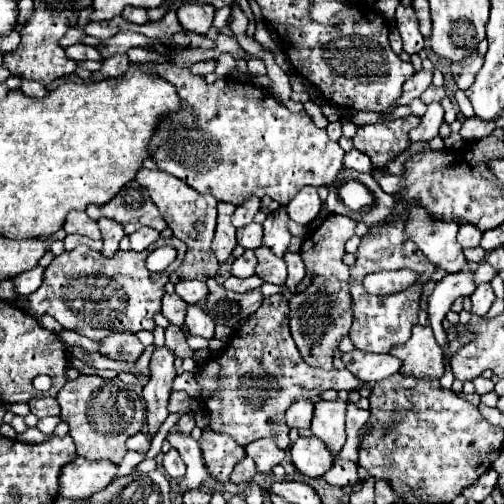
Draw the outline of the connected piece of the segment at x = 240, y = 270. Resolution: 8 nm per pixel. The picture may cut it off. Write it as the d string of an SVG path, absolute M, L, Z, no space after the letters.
M246 250L242 256L238 256L234 262L232 262L232 276L238 276L238 278L248 278L252 276L256 270L256 256L252 250Z

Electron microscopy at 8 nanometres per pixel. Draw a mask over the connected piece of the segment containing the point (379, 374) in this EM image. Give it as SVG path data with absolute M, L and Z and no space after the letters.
M354 350L348 354L342 354L342 360L354 376L366 382L380 382L400 372L402 368L402 362L392 354L370 354L370 352Z

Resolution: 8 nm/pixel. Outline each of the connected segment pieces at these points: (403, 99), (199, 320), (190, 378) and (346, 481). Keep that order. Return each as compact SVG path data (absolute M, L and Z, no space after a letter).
M420 70L416 72L410 80L406 80L404 88L402 88L402 96L398 98L398 104L394 106L402 106L402 104L410 104L412 98L418 98L432 82L432 72L430 70Z
M202 302L198 304L188 304L188 312L186 312L186 326L190 330L190 334L202 336L206 340L210 340L214 336L214 320L210 318L210 314L206 312L206 308L202 306Z
M184 372L184 376L176 376L176 380L172 382L172 390L184 390L188 396L198 396L200 386L194 380L194 372Z
M334 460L334 466L324 474L326 482L328 484L334 484L334 486L352 486L352 484L362 483L358 480L358 464L356 462L350 462L350 460Z

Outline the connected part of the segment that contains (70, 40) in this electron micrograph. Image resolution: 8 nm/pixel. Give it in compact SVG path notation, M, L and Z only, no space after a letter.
M70 28L70 30L66 32L66 36L62 38L62 48L68 48L70 44L74 44L74 42L80 42L80 40L84 40L84 38L86 38L84 30L78 30L78 28Z

